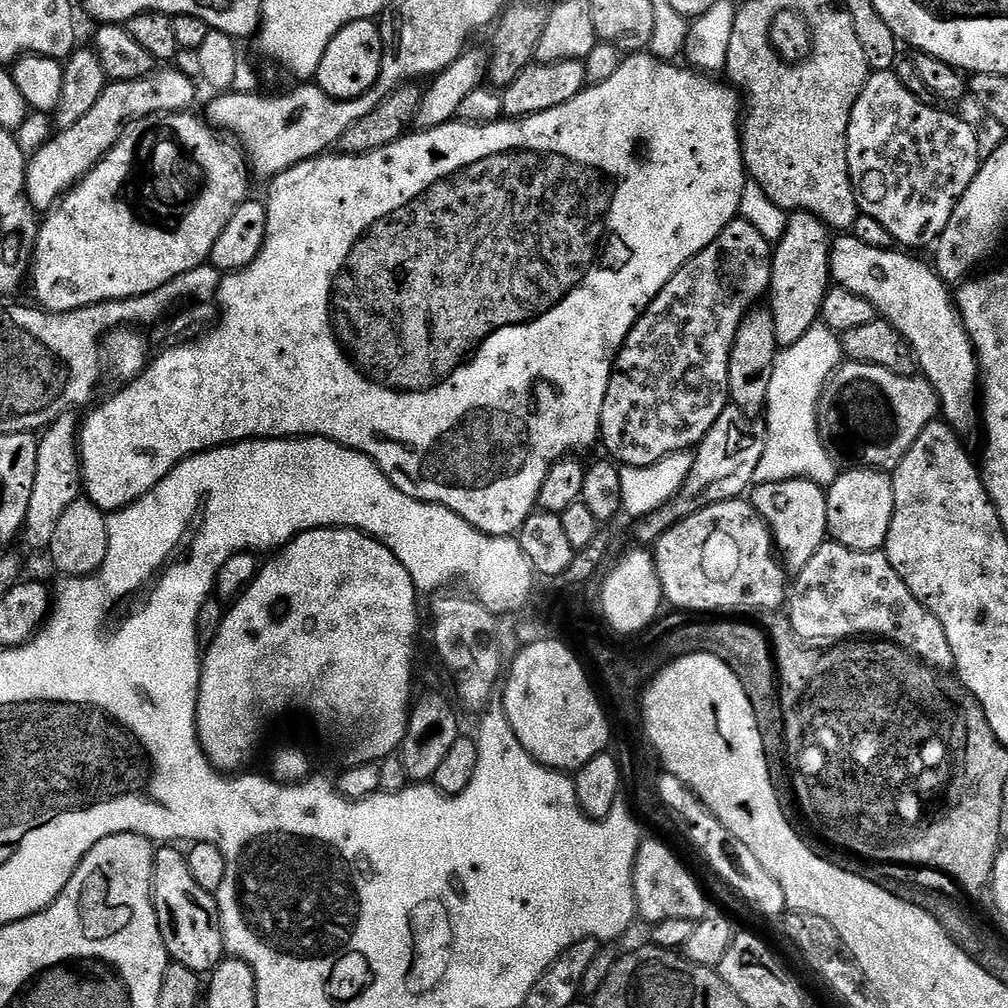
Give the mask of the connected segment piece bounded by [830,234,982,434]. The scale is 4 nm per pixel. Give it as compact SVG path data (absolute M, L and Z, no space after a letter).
M840 234L831 241L832 253L830 254L830 266L832 267L832 280L839 287L850 290L866 302L876 307L877 313L889 324L898 330L898 334L912 350L915 363L925 380L929 380L934 390L940 395L942 416L952 429L961 434L977 431L978 421L982 412L978 407L978 381L980 378L980 366L976 358L976 349L972 346L972 340L968 337L966 326L962 322L960 312L957 310L953 297L950 295L949 285L945 284L937 274L931 263L923 264L915 260L915 255L904 250L892 248L875 248L866 246L866 242L858 242L858 238L851 234Z

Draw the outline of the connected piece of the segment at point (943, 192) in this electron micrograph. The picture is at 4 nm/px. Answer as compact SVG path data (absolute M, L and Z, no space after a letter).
M895 71L872 72L869 75L850 114L848 173L861 213L882 222L901 249L931 249L935 245L954 214L954 206L958 206L970 182L974 182L981 163L974 130L961 115L940 106L918 102L918 98L914 98L914 94L902 86Z

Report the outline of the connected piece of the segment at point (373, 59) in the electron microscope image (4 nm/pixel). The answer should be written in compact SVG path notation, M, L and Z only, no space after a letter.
M372 20L350 22L326 46L322 62L314 77L315 83L335 100L353 100L366 94L373 86L380 73L384 57L384 38L379 27L375 28Z

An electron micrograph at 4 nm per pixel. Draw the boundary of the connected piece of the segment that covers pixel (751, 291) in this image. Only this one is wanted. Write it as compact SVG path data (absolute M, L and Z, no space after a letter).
M742 218L731 220L690 262L686 262L666 282L666 286L652 299L650 306L638 317L624 345L612 365L606 402L602 402L600 440L609 457L625 468L654 466L662 458L675 452L687 452L706 438L710 426L718 422L718 414L729 407L728 363L738 326L744 315L757 302L765 299L772 286L773 245L768 243L750 222Z

